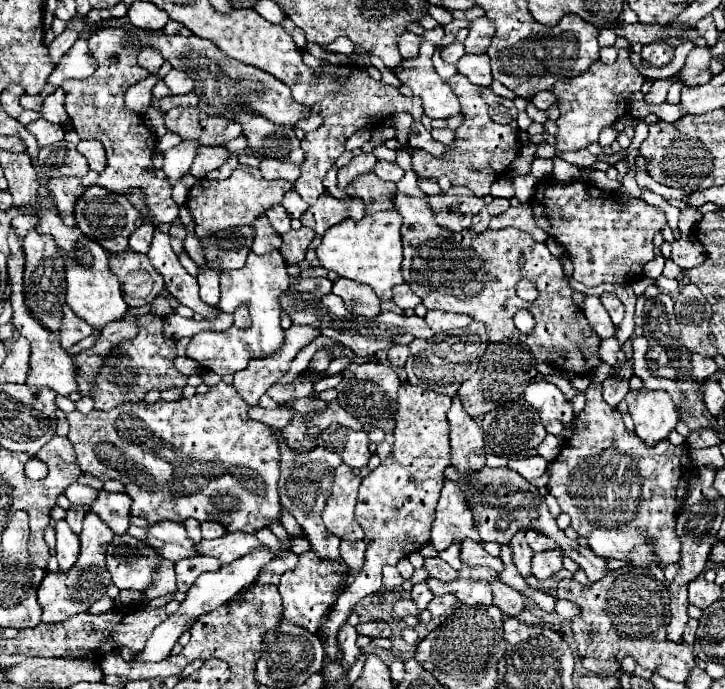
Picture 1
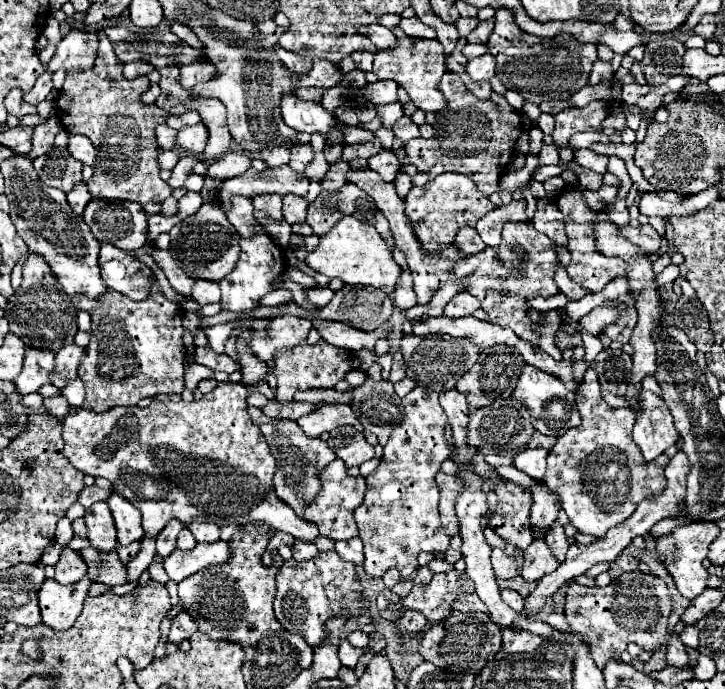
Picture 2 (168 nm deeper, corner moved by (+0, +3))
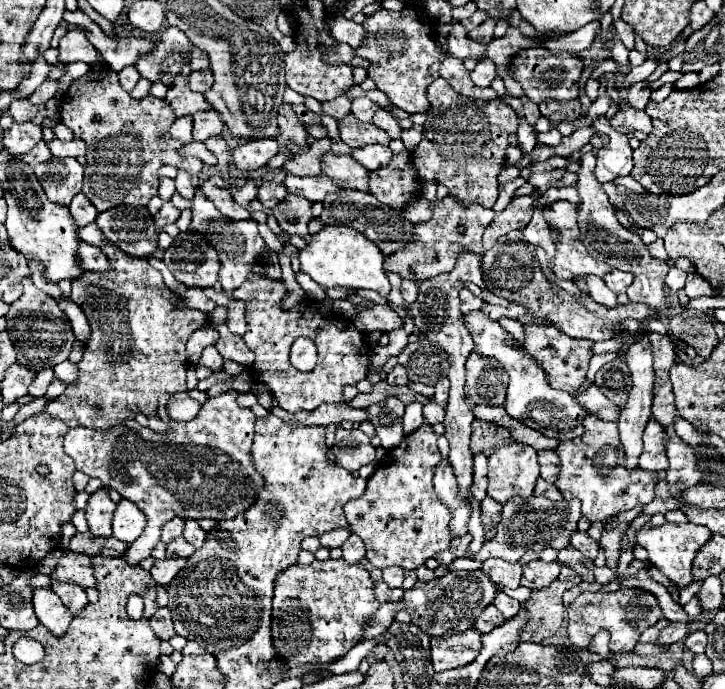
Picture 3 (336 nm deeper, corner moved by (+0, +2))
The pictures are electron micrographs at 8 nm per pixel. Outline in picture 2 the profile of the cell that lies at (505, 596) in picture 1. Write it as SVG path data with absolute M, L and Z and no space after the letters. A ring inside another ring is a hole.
M502 589L502 599L514 611L522 611L522 607L524 607L524 597L512 589Z

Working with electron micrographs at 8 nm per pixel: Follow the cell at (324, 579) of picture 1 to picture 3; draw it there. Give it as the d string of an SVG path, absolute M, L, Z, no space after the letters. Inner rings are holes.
M314 560L310 566L290 566L278 574L274 584L274 608L272 608L272 638L276 644L276 656L280 656L288 668L308 662L334 662L342 658L362 638L366 620L376 612L380 602L374 596L374 584L370 574L360 564L348 564L340 560Z

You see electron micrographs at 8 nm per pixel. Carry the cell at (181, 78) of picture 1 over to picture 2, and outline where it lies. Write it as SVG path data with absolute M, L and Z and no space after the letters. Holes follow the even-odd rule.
M198 61L198 63L190 63L190 65L184 65L180 69L180 83L184 87L194 87L196 83L202 83L202 81L210 81L214 77L216 69L210 61Z

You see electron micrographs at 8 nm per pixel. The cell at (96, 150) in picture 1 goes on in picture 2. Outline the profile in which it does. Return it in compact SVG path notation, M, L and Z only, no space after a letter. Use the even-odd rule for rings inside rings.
M70 135L66 149L70 151L70 155L74 159L78 159L86 165L96 165L96 149L84 135Z

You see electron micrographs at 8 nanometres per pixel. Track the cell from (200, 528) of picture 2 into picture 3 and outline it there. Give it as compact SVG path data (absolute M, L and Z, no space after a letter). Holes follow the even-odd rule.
M186 520L184 526L184 534L182 534L194 548L202 548L206 542L206 532L200 528L200 524L196 520Z

